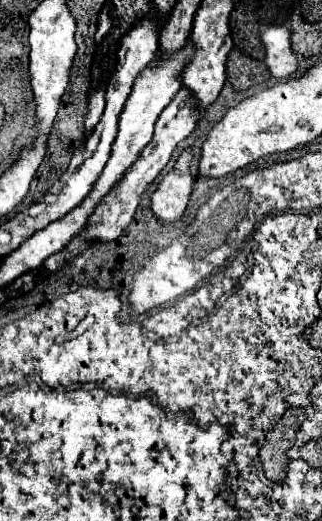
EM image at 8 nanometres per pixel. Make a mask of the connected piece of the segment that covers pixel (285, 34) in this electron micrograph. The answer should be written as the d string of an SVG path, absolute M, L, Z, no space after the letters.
M268 25L262 33L262 41L266 47L266 67L272 77L288 79L298 69L298 57L290 47L290 29Z

